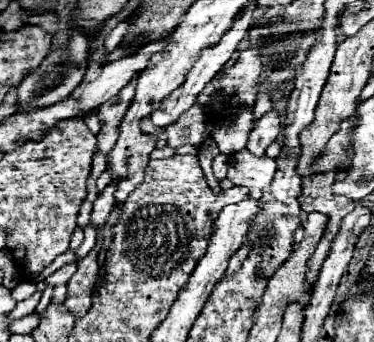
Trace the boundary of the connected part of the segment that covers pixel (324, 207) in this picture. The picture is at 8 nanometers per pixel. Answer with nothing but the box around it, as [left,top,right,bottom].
[300,173,356,283]

